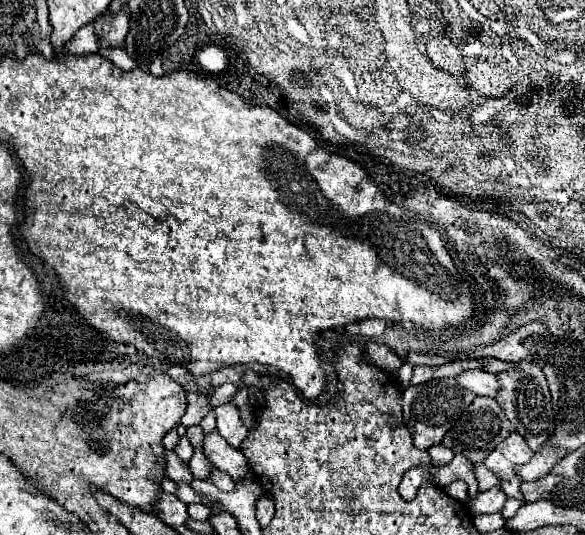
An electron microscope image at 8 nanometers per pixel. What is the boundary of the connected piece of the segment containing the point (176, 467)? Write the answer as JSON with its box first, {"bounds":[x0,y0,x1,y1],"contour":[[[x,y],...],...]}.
{"bounds":[165,450,193,484],"contour":[[[173,450],[165,452],[165,474],[173,482],[187,482],[187,484],[191,484],[191,480],[193,480],[187,464],[183,464]]]}

